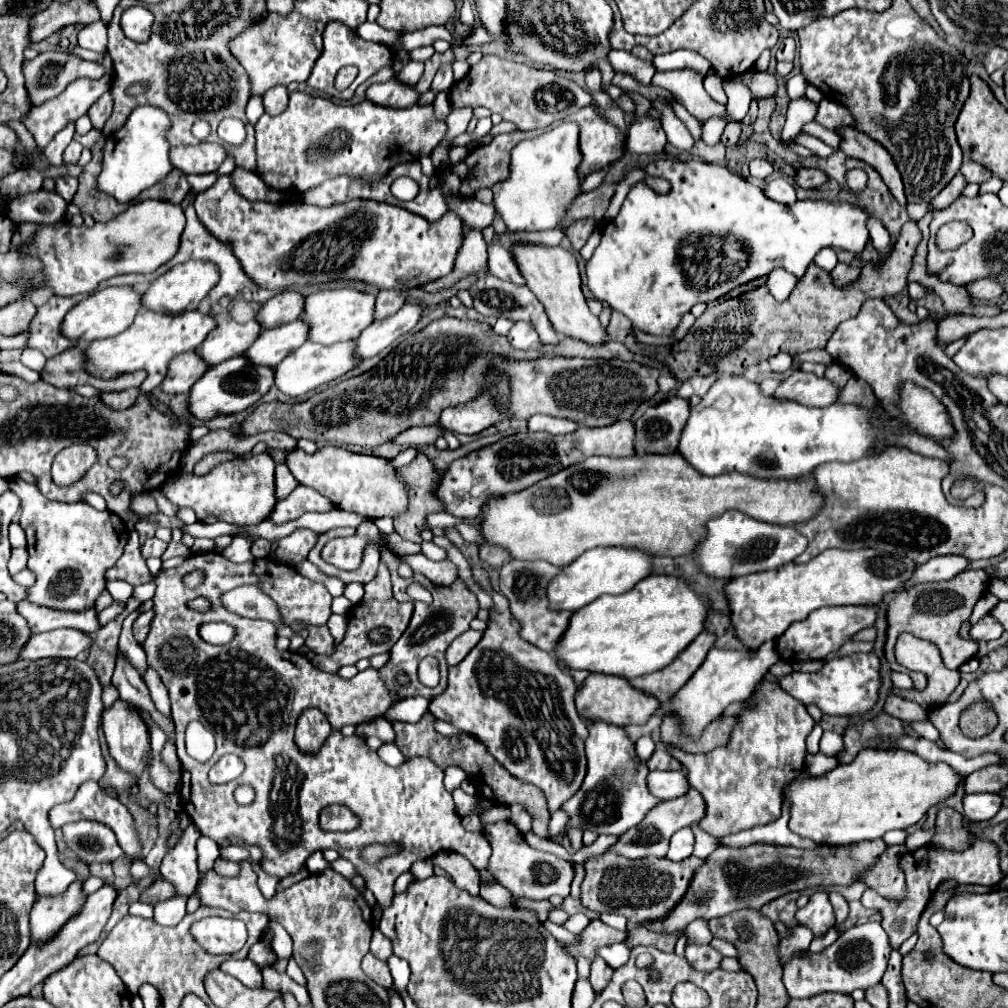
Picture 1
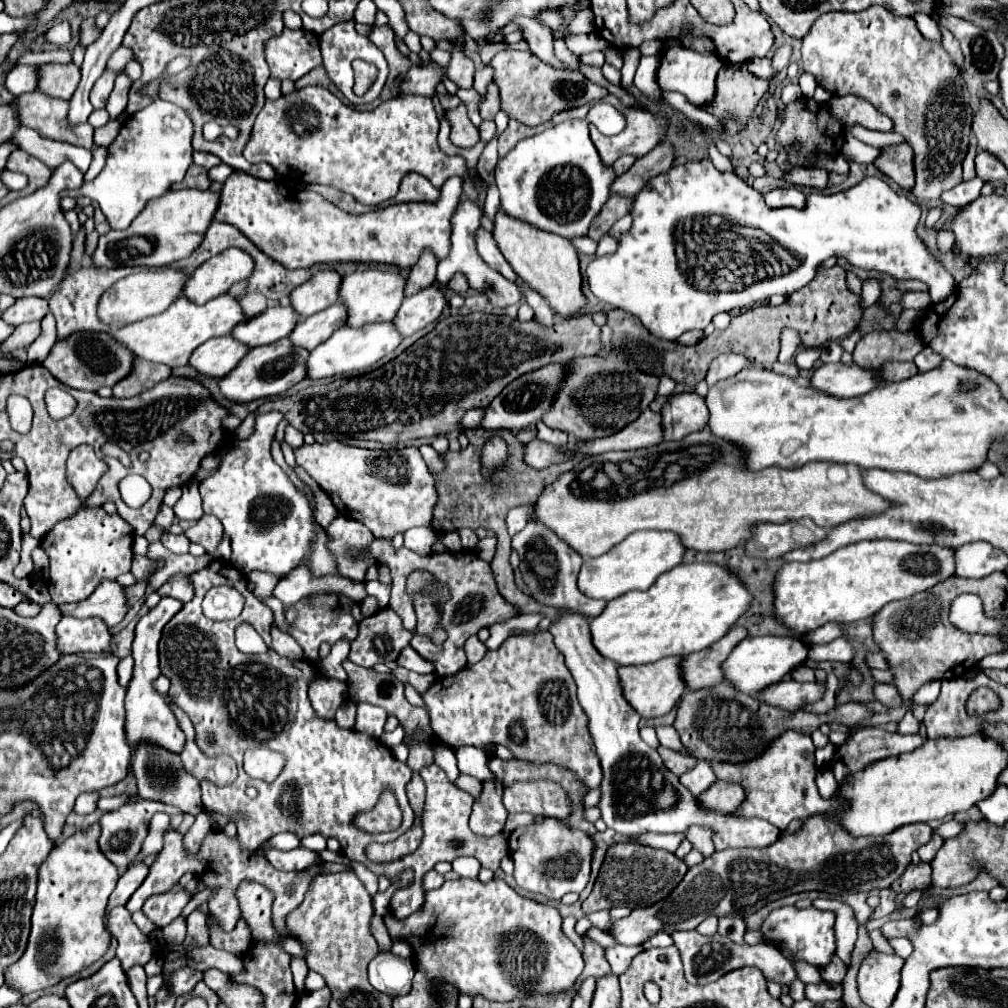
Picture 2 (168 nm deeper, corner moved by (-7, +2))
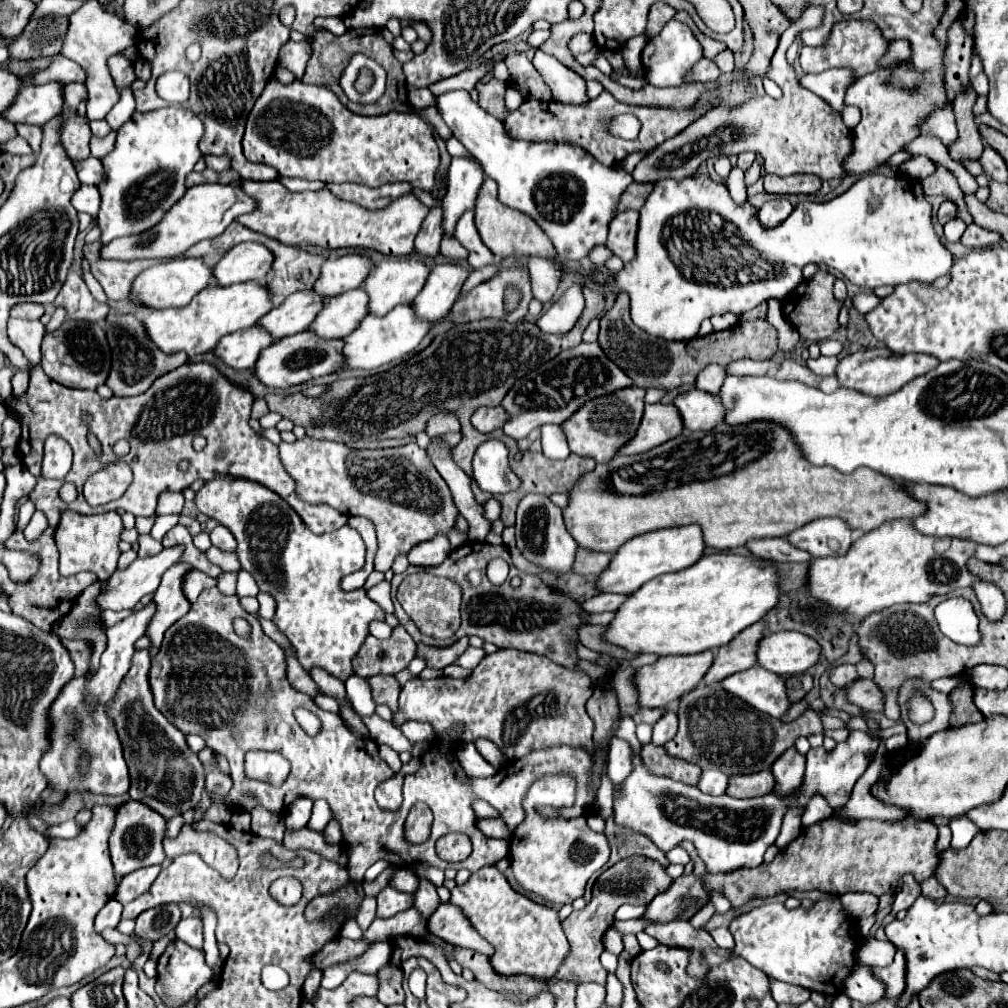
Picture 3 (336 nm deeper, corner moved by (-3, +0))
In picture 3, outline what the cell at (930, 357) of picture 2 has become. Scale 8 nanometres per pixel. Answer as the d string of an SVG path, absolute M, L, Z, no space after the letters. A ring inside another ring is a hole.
M879 347L879 349L863 349L853 355L843 357L835 369L835 377L837 377L839 385L845 389L863 391L865 395L889 395L889 393L895 393L897 389L901 389L903 383L909 383L911 379L925 375L927 371L935 369L937 365L939 365L939 361L931 355L921 355L921 353L897 355L897 353L889 351L887 347Z

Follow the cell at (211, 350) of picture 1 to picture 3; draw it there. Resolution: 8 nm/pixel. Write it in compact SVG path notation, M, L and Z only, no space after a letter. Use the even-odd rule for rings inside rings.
M297 291L289 295L279 307L271 309L263 319L259 319L259 327L267 329L267 333L277 341L287 335L295 335L307 329L315 315L321 311L323 299L313 291Z

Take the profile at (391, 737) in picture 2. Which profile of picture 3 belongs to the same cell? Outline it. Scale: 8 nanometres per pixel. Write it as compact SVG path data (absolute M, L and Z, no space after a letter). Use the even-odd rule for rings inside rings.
M417 721L403 723L401 731L409 741L421 741L421 739L427 739L427 735L433 735L433 729L429 727L429 723L417 723Z

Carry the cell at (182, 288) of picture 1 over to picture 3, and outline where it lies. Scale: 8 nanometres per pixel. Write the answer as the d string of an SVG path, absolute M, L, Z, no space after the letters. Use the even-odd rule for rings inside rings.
M239 243L219 259L213 267L213 279L217 285L227 287L251 279L263 279L273 263L273 255L259 243Z

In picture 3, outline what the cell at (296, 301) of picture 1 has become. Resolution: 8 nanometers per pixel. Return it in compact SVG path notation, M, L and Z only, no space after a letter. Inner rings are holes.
M345 255L335 261L325 261L321 267L319 283L315 283L311 291L315 291L323 299L337 297L345 291L361 287L369 269L371 261L361 255Z

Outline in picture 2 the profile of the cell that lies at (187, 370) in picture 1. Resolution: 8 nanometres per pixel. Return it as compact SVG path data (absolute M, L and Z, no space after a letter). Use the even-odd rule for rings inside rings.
M231 335L213 337L199 349L195 349L189 365L193 365L199 373L221 379L231 369L235 369L235 365L239 365L239 361L249 353L249 349L249 345L233 339Z

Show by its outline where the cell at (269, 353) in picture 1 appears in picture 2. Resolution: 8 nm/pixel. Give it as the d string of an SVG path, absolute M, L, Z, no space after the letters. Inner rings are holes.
M335 303L311 317L301 319L293 329L293 333L289 335L289 339L297 347L313 351L317 345L327 341L327 337L331 337L335 329L343 327L345 321L347 321L347 307L343 303Z

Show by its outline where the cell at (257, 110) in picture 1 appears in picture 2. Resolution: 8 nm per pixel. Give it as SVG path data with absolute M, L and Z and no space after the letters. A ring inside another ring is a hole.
M269 79L265 85L265 97L267 99L279 99L281 97L281 79Z

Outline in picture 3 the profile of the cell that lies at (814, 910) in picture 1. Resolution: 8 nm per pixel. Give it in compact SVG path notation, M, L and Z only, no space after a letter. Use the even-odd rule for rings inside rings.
M839 899L817 901L811 909L785 909L783 903L767 903L739 915L729 931L735 937L733 951L771 979L795 983L823 995L839 995L843 981L855 967L855 921L843 911Z

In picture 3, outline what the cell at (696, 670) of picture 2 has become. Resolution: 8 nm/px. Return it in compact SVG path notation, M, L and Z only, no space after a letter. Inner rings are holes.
M761 621L753 623L751 627L743 629L735 639L731 639L731 643L719 647L713 659L713 667L709 667L707 675L703 677L703 683L707 685L721 683L729 675L753 667L755 649L757 649L759 639L763 637L763 631L765 631L765 623Z

